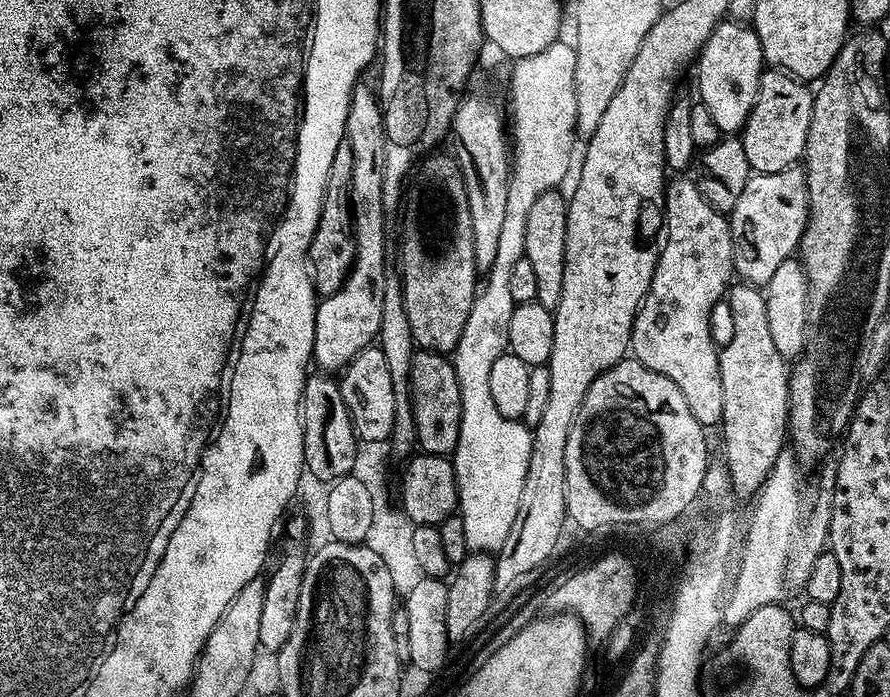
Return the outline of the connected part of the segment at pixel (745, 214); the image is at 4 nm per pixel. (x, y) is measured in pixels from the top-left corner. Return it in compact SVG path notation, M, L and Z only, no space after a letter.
M800 166L778 170L778 174L754 174L746 182L742 194L731 201L728 225L732 231L732 267L741 281L766 286L782 262L793 259L800 247L804 226L808 221L808 178Z

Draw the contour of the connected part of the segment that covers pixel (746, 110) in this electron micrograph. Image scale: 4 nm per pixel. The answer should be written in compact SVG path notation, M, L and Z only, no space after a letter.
M731 18L725 19L705 42L695 68L696 84L700 87L699 103L710 110L710 118L714 118L721 133L739 133L748 121L758 94L760 76L766 70L766 61L755 28Z

